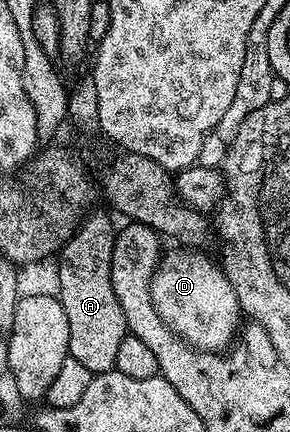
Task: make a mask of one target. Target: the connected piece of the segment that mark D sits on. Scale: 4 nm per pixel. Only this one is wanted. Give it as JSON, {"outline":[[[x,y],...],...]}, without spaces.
{"outline":[[[184,250],[177,260],[172,260],[169,264],[168,261],[161,263],[152,278],[152,301],[162,320],[193,347],[203,348],[205,351],[222,350],[233,341],[241,325],[240,303],[235,290],[224,276],[223,267],[215,263],[212,265],[206,257],[192,251],[196,250]]]}

